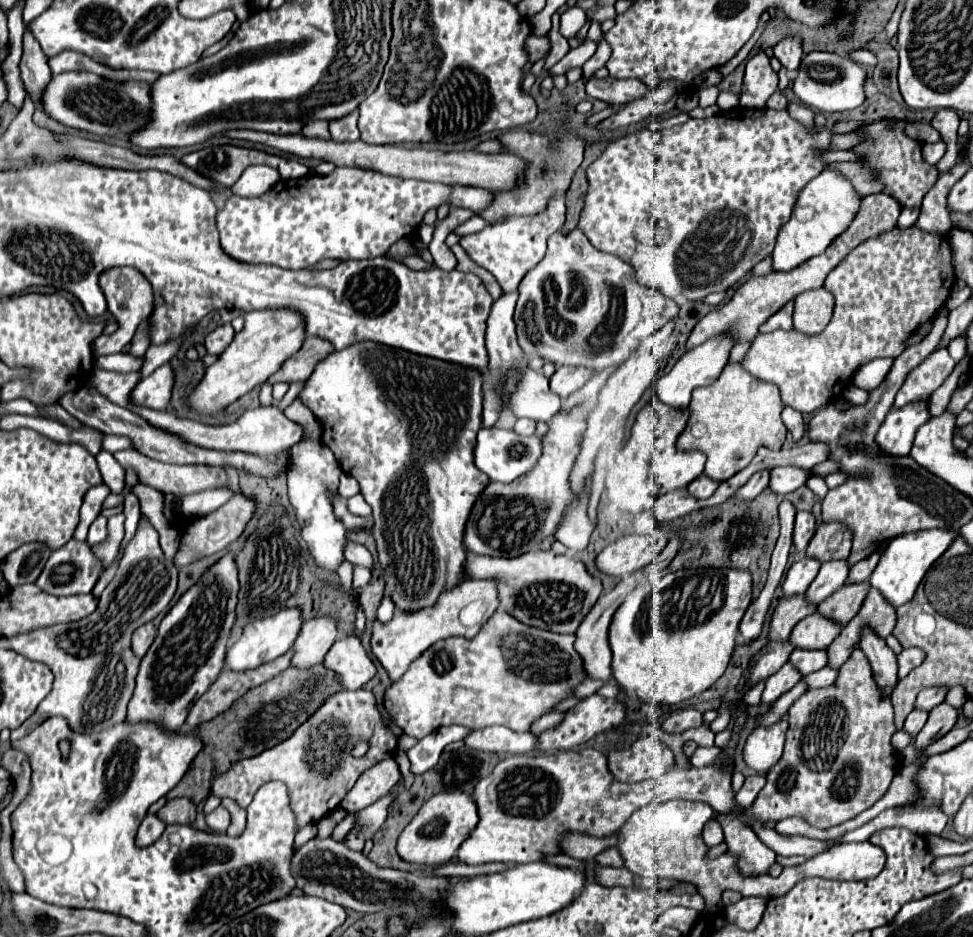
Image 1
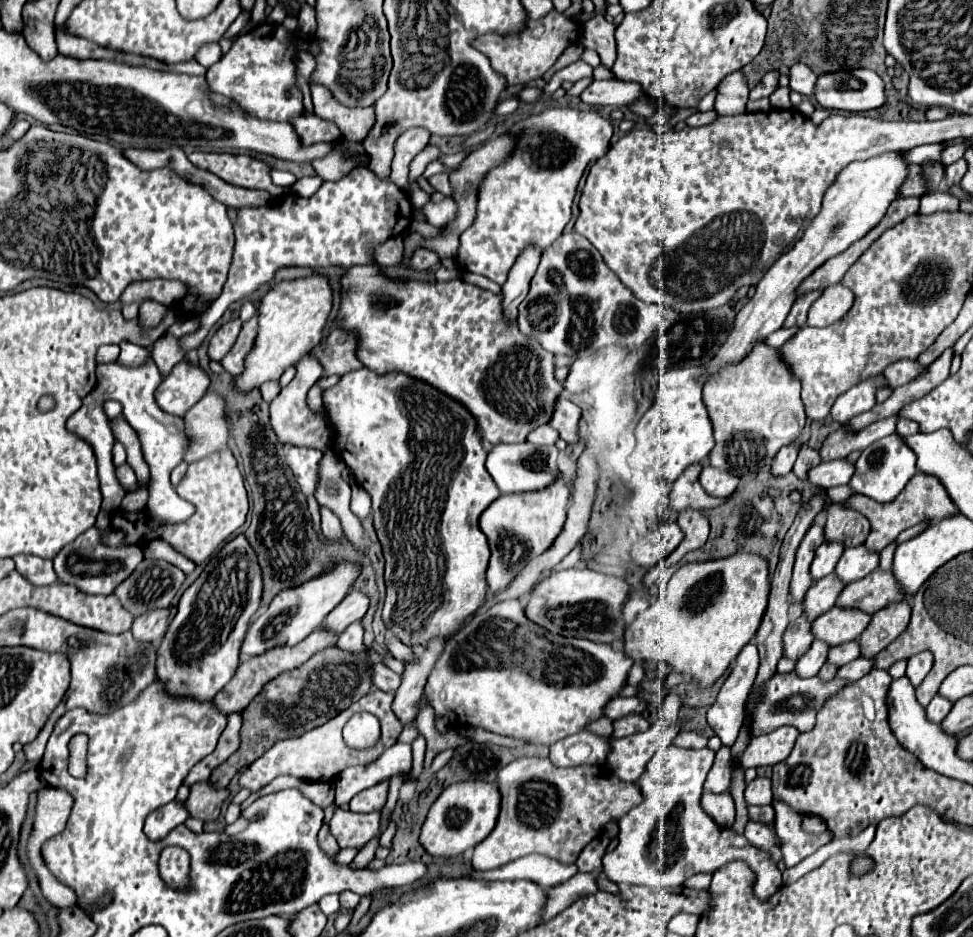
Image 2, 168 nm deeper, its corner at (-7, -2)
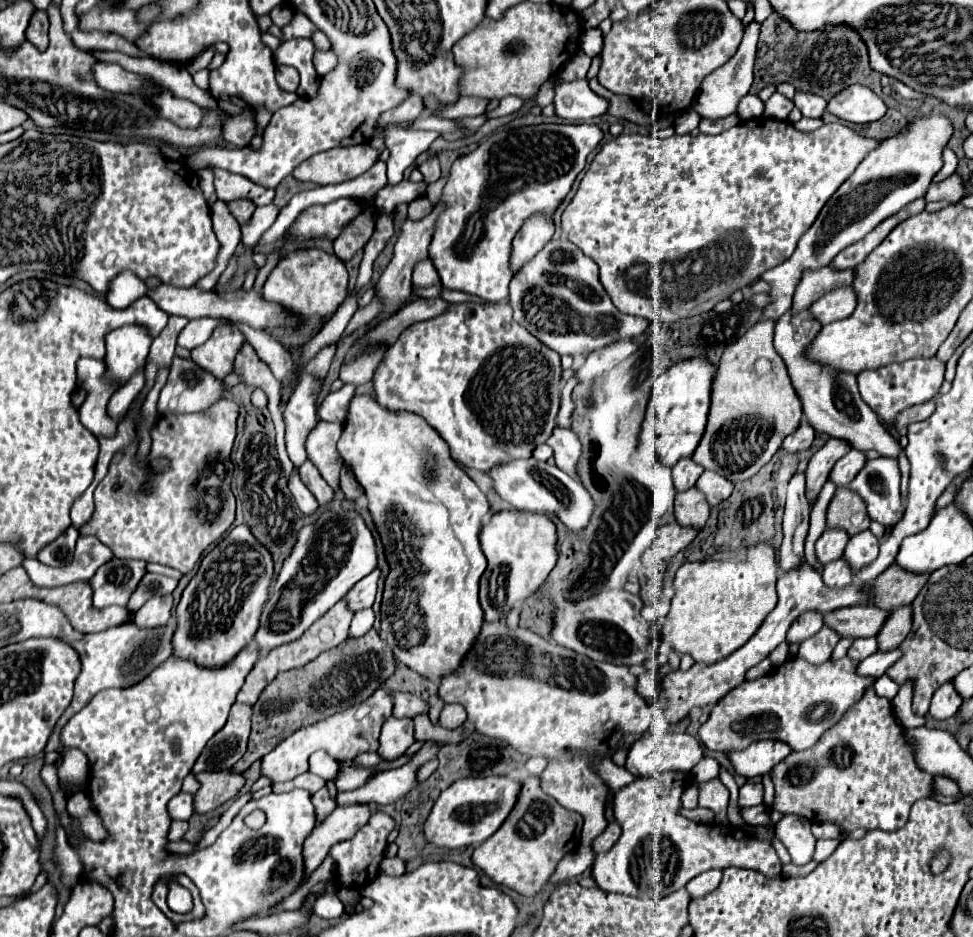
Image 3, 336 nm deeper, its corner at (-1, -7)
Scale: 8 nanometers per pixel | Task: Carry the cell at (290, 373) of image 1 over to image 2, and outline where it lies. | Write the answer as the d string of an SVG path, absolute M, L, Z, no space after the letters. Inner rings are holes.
M336 329L330 333L326 343L320 343L312 349L312 353L320 359L324 367L324 375L346 375L350 371L358 371L362 367L360 359L356 357L358 339L354 331Z

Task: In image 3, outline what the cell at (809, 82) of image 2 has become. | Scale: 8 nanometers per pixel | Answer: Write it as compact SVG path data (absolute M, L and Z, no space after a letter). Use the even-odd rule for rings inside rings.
M796 90L794 104L796 104L796 108L800 108L800 112L806 118L820 118L824 114L824 108L826 108L824 98L820 98L812 92L802 92L802 90Z

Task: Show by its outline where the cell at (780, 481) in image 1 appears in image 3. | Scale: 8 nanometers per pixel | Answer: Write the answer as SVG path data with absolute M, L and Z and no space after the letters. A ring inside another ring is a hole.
M860 450L848 452L848 454L842 456L842 458L834 464L834 468L830 470L830 476L828 476L830 482L834 482L836 488L848 486L848 484L854 480L856 472L860 472L860 468L864 466L864 460L866 460L864 452L860 452Z

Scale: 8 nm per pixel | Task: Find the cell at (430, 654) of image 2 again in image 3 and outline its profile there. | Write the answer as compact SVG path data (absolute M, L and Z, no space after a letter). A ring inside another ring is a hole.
M390 716L384 722L384 726L382 726L378 754L384 760L396 760L412 744L414 744L414 726L412 726L412 720Z

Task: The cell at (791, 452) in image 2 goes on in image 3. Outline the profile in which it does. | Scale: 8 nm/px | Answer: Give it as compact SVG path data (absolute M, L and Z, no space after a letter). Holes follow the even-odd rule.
M800 422L800 428L792 434L792 436L786 436L784 442L782 442L782 450L788 452L788 454L796 454L796 452L802 452L802 450L808 450L814 442L814 428L808 424L808 422Z

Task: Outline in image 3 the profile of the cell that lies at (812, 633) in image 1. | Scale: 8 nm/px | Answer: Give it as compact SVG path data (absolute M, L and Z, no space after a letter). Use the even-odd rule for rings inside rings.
M856 604L824 614L824 624L832 628L840 638L868 638L876 636L886 616L888 612L876 606Z

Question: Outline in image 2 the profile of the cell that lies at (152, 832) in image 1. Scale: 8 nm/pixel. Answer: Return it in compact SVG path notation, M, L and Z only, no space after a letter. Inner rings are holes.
M170 801L166 805L162 805L160 809L154 809L144 823L144 833L148 835L148 839L152 841L160 841L164 839L174 827L182 825L186 819L190 817L188 809L184 807L182 801Z

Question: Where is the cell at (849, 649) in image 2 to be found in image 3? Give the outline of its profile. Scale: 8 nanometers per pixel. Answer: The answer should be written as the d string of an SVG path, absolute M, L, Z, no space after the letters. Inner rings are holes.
M858 638L852 642L852 646L848 648L848 658L854 662L860 662L864 658L868 658L870 654L876 652L876 638Z

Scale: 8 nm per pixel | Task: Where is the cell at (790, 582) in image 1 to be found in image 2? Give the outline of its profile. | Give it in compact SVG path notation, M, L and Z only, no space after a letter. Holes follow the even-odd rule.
M824 541L818 549L816 549L816 557L812 561L812 577L814 579L822 579L828 573L834 571L840 555L844 551L842 543L836 541Z

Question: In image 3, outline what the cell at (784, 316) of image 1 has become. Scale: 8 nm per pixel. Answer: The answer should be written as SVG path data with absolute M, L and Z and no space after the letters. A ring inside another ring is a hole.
M830 266L818 268L816 272L804 272L804 280L796 286L794 292L794 304L792 304L792 314L800 314L810 308L814 300L820 296L850 286L852 284L852 270L832 270Z

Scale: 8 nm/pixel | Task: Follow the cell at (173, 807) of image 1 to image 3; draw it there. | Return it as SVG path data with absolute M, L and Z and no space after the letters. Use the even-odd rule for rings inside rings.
M232 770L226 772L200 772L196 776L200 790L194 796L194 812L208 814L228 800L232 800L244 786L244 776Z

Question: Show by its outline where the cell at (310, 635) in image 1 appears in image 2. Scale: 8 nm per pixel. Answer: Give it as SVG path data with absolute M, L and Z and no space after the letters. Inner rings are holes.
M360 589L350 591L344 597L344 601L324 619L324 625L330 631L342 633L350 623L364 617L364 613L368 611L368 605L370 605L370 597L364 591L360 591Z

